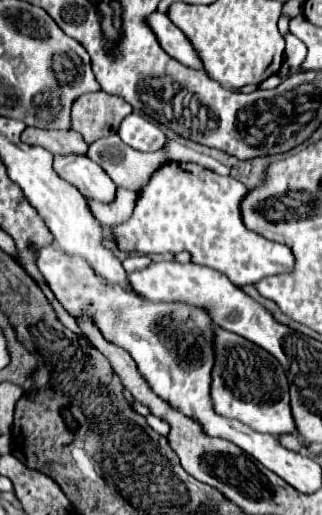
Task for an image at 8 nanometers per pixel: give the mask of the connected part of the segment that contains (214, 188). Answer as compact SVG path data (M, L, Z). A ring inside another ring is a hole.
M165 163L151 175L147 187L139 191L133 215L123 225L119 225L119 235L123 235L123 239L135 239L137 245L153 245L153 253L187 251L191 255L191 263L211 267L227 275L227 279L239 289L249 283L257 283L267 275L291 271L295 259L289 247L267 241L243 225L239 203L245 195L247 187L233 177L221 177L197 163Z

